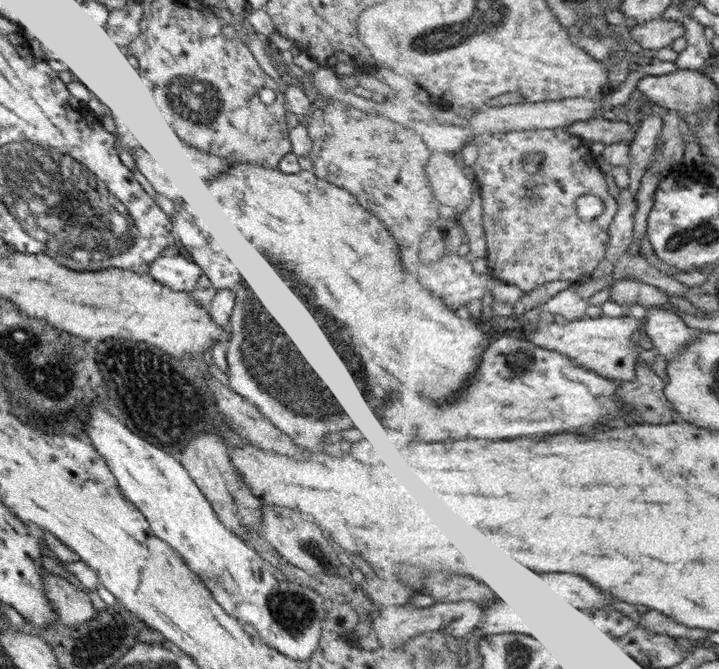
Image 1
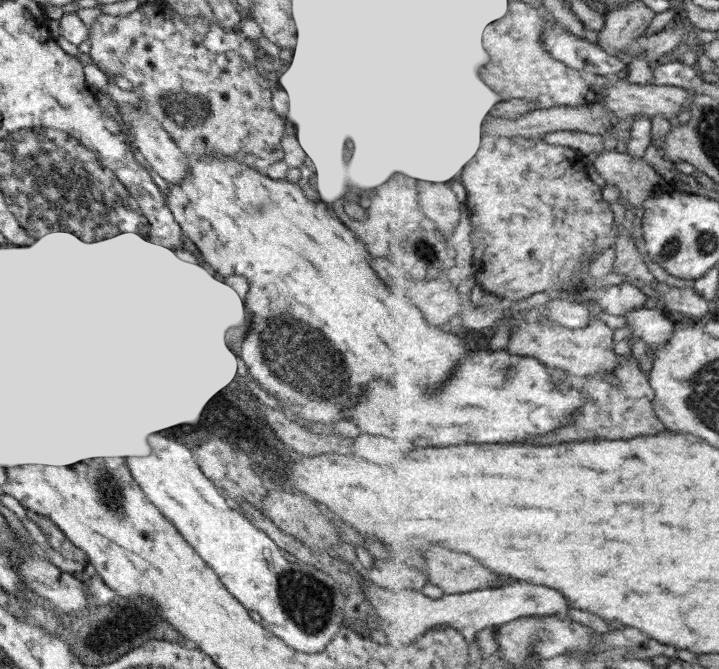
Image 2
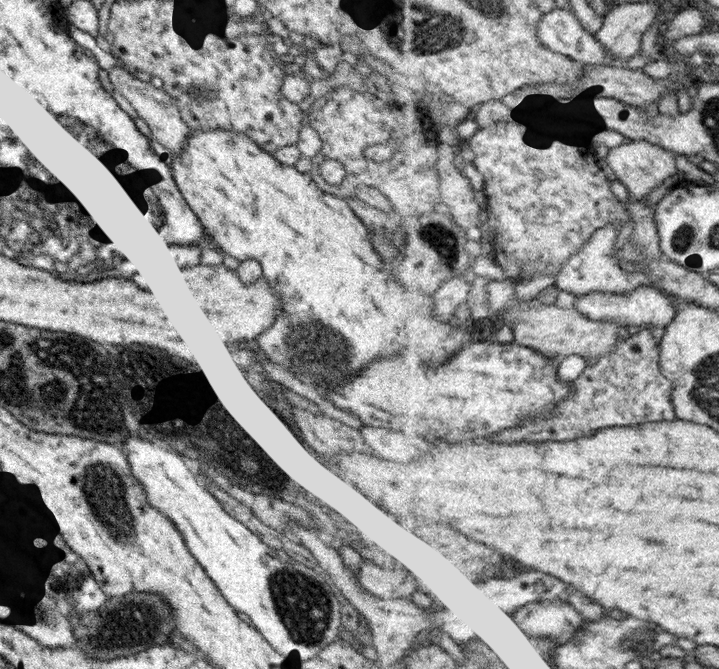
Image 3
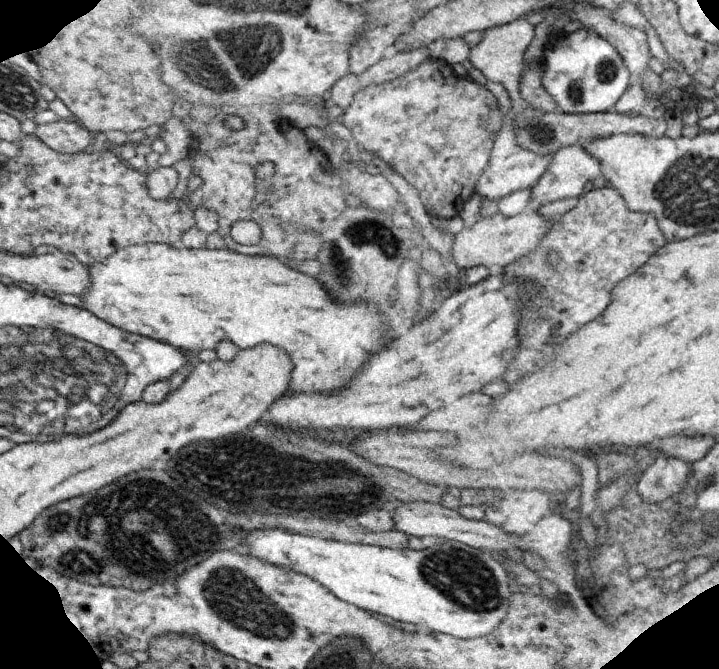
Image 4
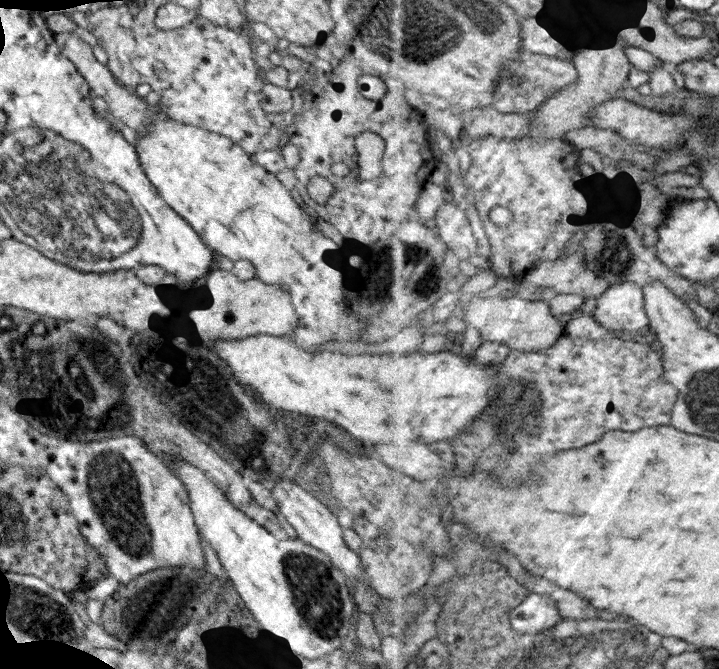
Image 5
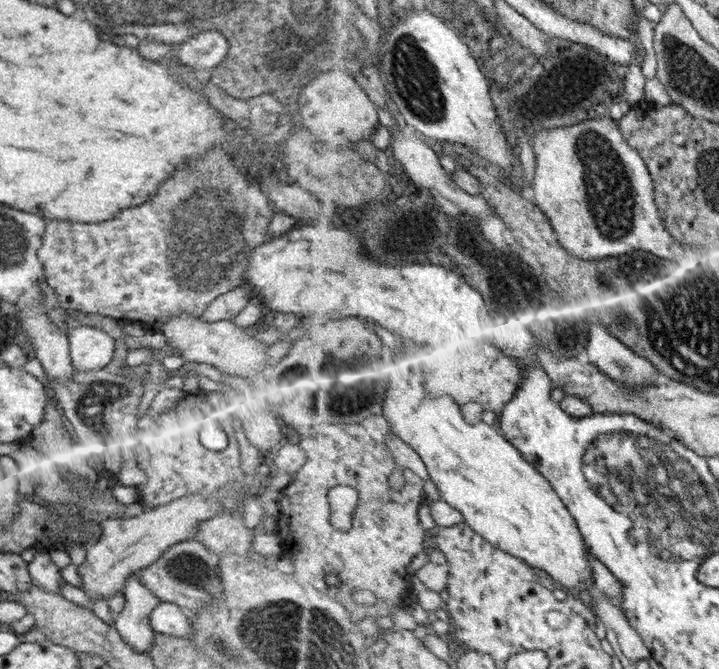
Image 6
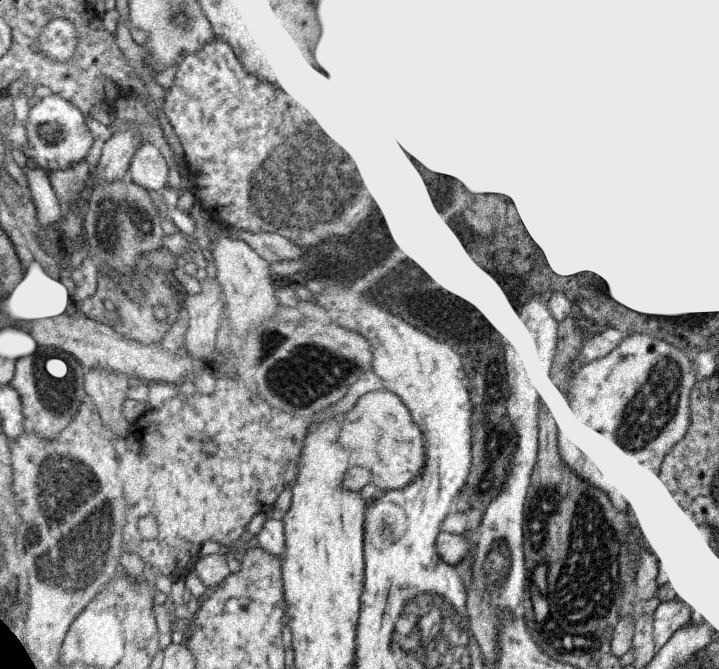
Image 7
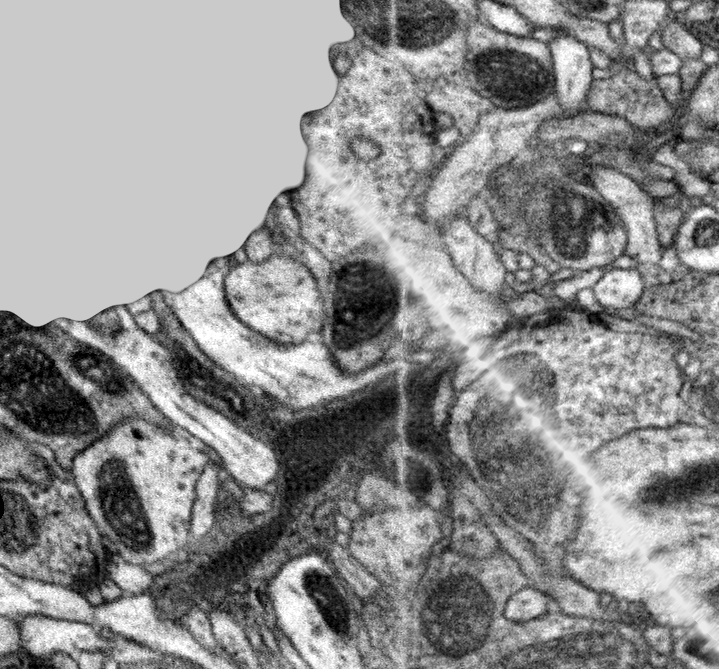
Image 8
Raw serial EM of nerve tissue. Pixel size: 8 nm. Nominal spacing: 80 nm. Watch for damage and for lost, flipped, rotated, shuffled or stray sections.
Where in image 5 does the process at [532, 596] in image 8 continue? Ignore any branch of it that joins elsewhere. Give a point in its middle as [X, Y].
[537, 615]

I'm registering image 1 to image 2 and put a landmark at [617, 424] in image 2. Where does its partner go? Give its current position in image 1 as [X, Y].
[632, 410]

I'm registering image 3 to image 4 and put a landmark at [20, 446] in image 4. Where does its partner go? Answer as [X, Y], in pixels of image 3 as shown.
[0, 255]

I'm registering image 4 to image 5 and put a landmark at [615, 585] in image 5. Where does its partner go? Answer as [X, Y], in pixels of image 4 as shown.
[710, 405]

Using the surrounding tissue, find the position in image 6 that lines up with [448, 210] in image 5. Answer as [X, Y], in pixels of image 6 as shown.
[267, 450]

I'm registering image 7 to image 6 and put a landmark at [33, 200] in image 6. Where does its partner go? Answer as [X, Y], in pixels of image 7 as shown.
[226, 18]

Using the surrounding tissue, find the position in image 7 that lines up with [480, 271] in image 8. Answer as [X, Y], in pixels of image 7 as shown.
[213, 294]

